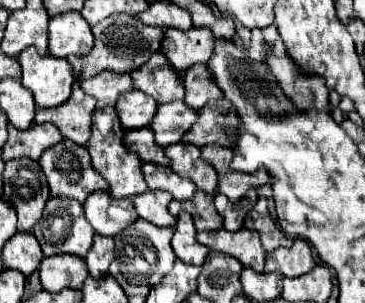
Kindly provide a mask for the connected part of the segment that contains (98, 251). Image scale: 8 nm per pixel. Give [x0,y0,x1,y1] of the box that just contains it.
[85,236,113,278]

